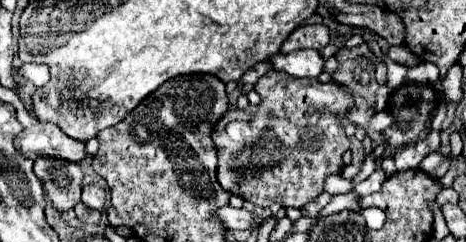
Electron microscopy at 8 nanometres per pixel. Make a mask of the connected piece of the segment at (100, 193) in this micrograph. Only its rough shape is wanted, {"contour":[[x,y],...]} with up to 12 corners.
{"contour":[[92,183],[82,187],[82,203],[102,211],[106,205],[104,187]]}

